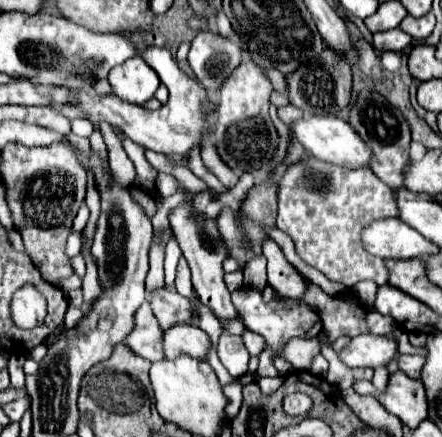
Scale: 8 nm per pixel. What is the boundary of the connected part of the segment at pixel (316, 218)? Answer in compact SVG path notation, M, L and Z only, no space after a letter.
M313 156L289 166L279 176L279 214L277 228L289 234L297 254L329 280L351 288L361 280L387 284L385 260L369 254L361 244L365 224L381 218L399 218L393 190L383 184L369 168L343 170Z

